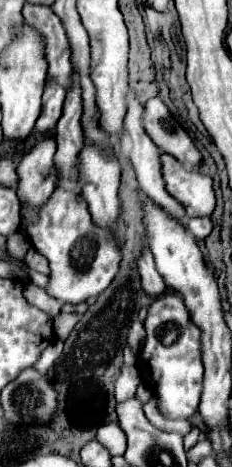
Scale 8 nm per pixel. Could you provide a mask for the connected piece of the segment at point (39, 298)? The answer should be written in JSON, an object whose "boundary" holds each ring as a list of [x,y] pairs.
{"boundary":[[[27,283],[27,285],[23,287],[23,297],[27,299],[27,303],[31,303],[33,307],[45,311],[45,313],[51,315],[51,317],[59,315],[59,311],[61,311],[61,303],[55,301],[53,297],[49,297],[49,295],[47,295],[41,287],[37,287],[35,283]]]}

